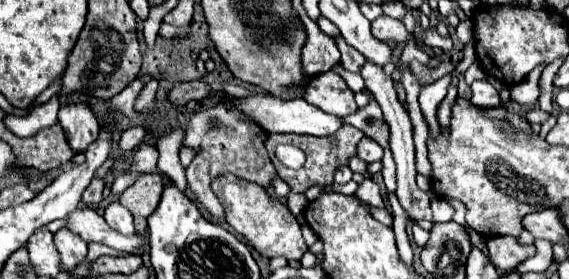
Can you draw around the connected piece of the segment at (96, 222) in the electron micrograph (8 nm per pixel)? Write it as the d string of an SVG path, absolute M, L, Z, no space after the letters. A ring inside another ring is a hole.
M76 208L74 212L70 212L66 228L82 236L86 242L100 242L116 252L134 254L140 246L148 246L148 238L142 238L138 234L122 236L120 232L112 230L98 212L90 208Z

